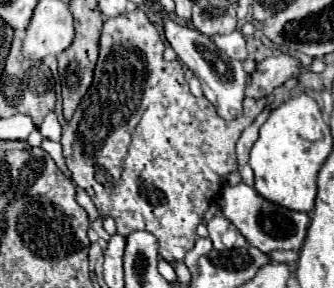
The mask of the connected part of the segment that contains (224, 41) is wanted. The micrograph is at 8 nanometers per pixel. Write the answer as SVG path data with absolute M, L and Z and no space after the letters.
M233 31L233 33L229 33L229 35L217 35L217 37L213 37L213 41L215 41L215 45L217 45L221 51L225 51L225 53L227 53L229 57L233 57L233 59L243 61L243 59L247 57L245 39L243 39L243 35L241 35L239 31Z

